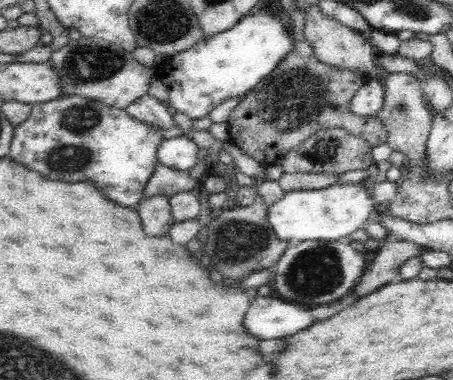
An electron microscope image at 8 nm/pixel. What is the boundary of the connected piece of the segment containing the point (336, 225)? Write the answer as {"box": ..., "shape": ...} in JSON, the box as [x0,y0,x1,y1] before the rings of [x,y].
{"box":[264,184,377,244],"shape":[[[332,184],[321,190],[296,190],[286,192],[279,200],[267,205],[264,220],[267,229],[281,242],[296,244],[305,241],[338,241],[353,234],[371,220],[377,210],[377,203],[365,196],[361,186]]]}

